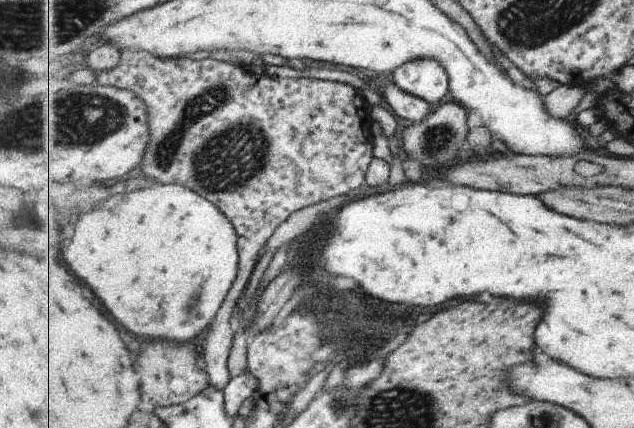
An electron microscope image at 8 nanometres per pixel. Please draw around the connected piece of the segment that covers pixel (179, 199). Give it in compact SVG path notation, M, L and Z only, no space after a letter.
M157 183L147 189L112 195L92 212L75 218L66 232L60 257L130 332L140 338L152 336L182 344L207 334L233 289L241 264L233 220L210 199L178 183Z

